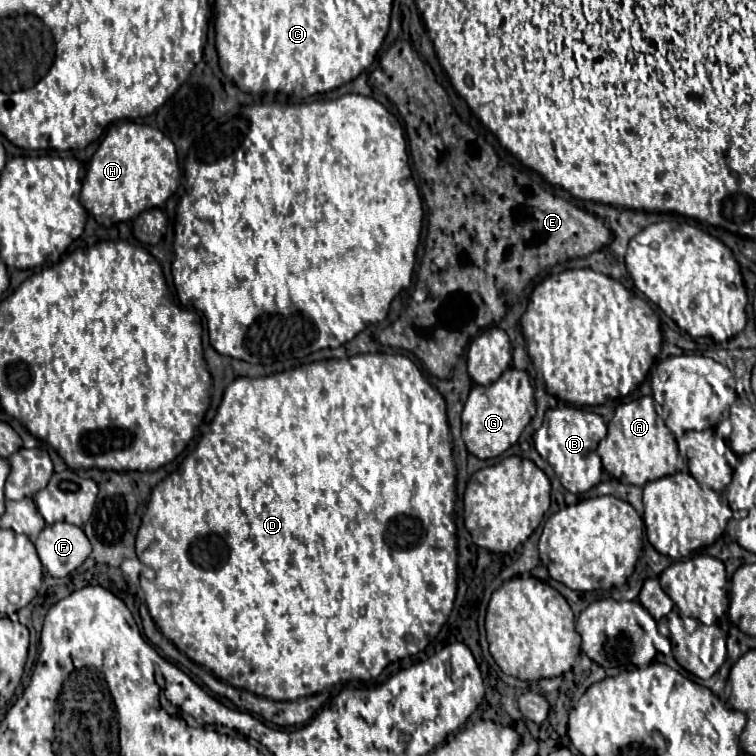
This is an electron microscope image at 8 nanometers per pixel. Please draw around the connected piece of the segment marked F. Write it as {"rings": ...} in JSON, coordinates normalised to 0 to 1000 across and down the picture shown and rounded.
{"rings":[[[93,692],[58,697],[45,721],[58,753],[69,763],[87,763],[93,755],[106,750],[122,729],[111,702]]]}

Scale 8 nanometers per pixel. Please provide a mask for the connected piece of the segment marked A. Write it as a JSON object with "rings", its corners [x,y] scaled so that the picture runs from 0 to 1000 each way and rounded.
{"rings":[[[847,525],[815,541],[804,560],[804,575],[794,583],[788,599],[796,607],[799,623],[823,639],[849,644],[857,636],[892,628],[898,619],[898,597],[892,575],[878,556],[865,544],[862,525]]]}

